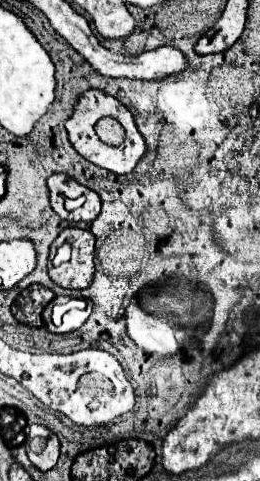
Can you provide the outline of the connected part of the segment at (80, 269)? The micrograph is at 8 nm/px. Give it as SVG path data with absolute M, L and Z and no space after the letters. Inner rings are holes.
M68 227L58 235L54 247L64 241L72 245L72 259L58 267L50 267L48 275L60 287L86 289L94 279L94 235L86 229Z

